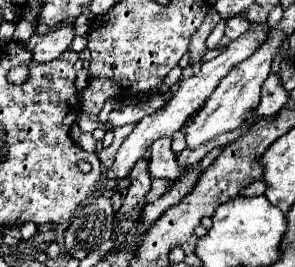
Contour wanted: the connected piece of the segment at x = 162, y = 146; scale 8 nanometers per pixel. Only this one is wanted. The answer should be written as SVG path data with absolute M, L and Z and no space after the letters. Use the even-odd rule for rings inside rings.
M158 138L152 148L150 148L150 162L148 162L148 172L152 178L170 178L176 180L186 168L178 166L176 154L170 148L168 138Z

